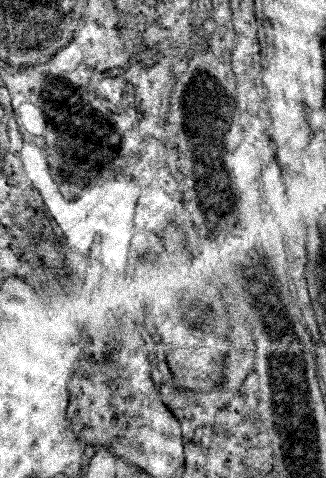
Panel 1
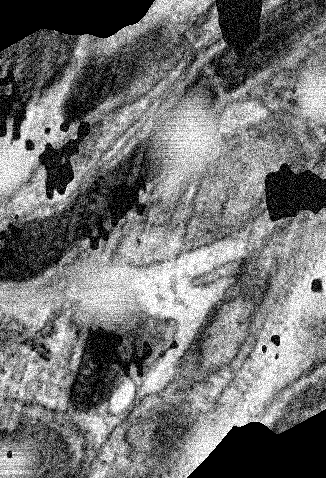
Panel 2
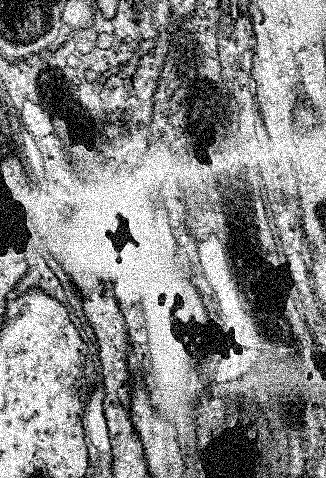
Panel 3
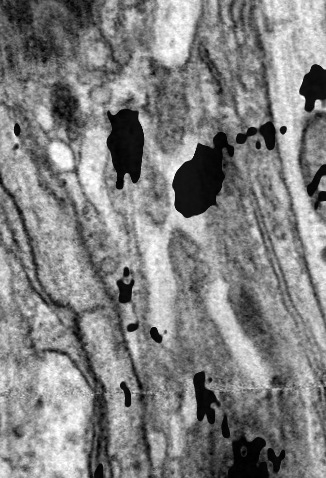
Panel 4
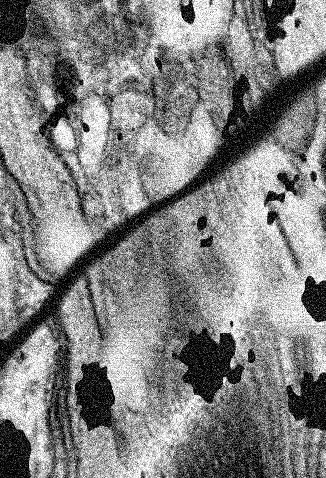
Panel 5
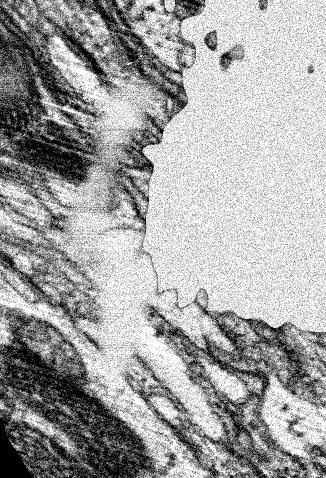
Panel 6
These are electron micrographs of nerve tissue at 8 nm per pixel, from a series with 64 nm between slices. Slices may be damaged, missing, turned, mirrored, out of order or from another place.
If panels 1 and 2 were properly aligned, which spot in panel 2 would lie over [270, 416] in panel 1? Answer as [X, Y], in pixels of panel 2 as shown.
[281, 58]

